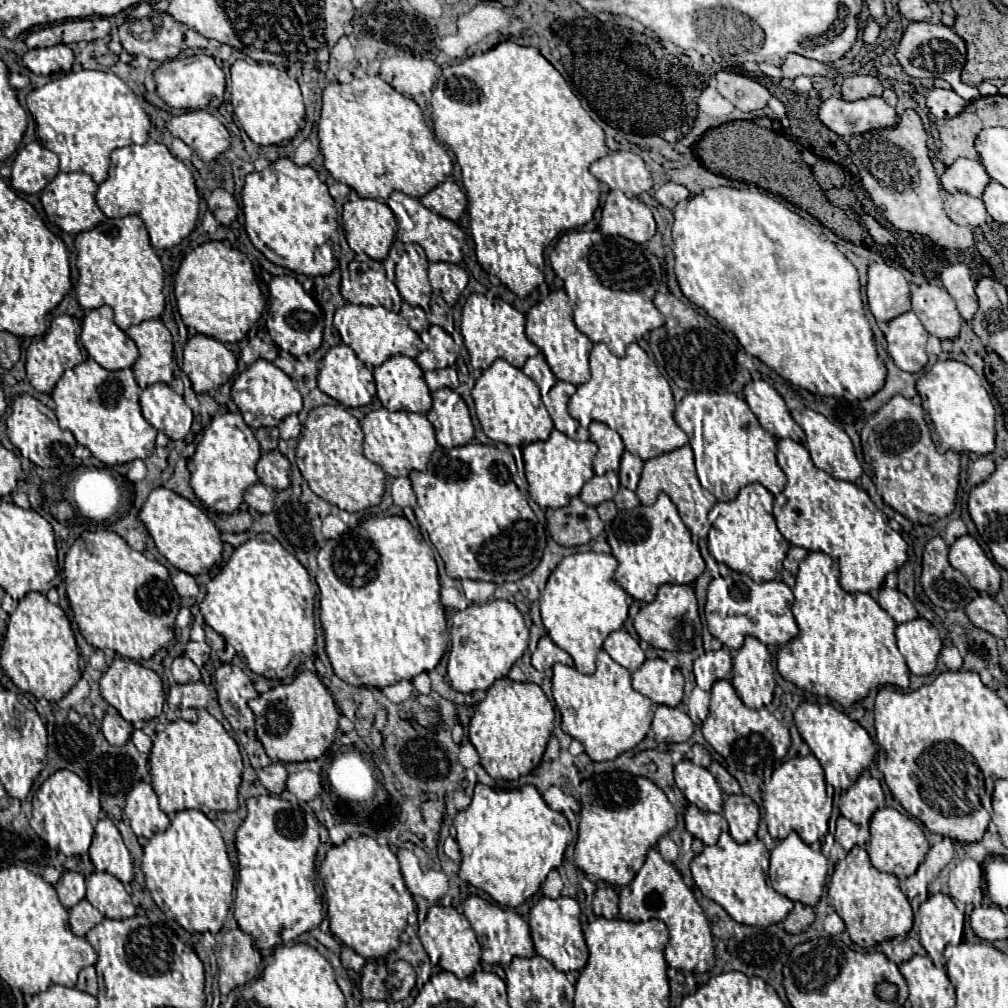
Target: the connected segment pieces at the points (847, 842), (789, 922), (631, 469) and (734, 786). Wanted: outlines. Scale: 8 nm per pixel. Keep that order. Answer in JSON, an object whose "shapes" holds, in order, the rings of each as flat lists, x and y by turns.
{"shapes":[[[840,816,836,822,834,838,848,852,852,846,864,846,870,840,870,832,868,832,868,828,858,826,858,824,850,822,848,818]],[[794,904,794,910,786,916,786,920,782,922,782,926,790,934,800,934,812,922,814,922,814,908,812,906,804,906,804,904]],[[624,452,622,462,620,462,620,472,618,472,620,486,624,486,628,490,636,490,642,466,644,466,644,462,638,456,634,456,630,452]],[[712,762,710,772,712,772,712,776,716,778,716,782,720,784,720,788,722,788,726,794,740,794,740,792,742,792,742,790,740,790,740,784,736,782,736,778,730,776,718,762]]]}

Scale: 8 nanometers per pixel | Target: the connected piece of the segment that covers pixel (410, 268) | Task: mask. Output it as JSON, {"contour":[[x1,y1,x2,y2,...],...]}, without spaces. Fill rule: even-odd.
{"contour":[[396,240,384,260,386,276,396,284,404,302,420,308,428,308,430,282,428,282,428,260,418,244,404,244]]}

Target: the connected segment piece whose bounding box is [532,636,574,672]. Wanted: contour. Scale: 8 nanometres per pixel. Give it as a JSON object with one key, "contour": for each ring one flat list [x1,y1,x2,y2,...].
{"contour":[[542,636,540,642,538,642,538,648,536,652,532,654,532,666,540,672,544,670,550,670,554,664,568,664,568,666,574,666,574,660,570,658,568,652,564,652,562,648,558,648,548,636]]}

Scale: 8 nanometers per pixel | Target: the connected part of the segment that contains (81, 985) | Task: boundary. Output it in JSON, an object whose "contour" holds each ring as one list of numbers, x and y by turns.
{"contour":[[90,966,90,968,84,968,84,970,80,972,80,978,78,978,78,984,76,984,76,988,78,988,78,990,82,990,82,992,88,992,88,994,92,994,92,996,97,996,98,981,94,966]]}

